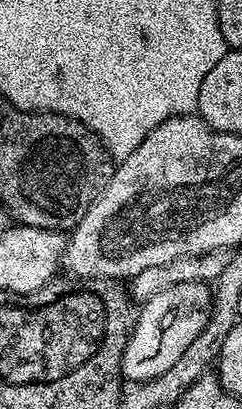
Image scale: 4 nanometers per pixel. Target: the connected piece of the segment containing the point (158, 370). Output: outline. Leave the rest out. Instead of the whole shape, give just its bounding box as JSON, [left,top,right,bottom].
[122,282,212,382]

